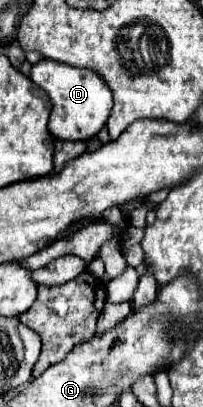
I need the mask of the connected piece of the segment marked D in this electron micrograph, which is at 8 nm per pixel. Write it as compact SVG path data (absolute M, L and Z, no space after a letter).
M44 58L32 66L30 78L34 84L38 84L50 96L52 110L50 110L48 130L56 140L82 140L82 142L86 142L86 140L94 138L102 130L102 126L106 124L108 114L112 110L112 92L100 80L100 76L94 74L92 70L74 68L74 66Z

